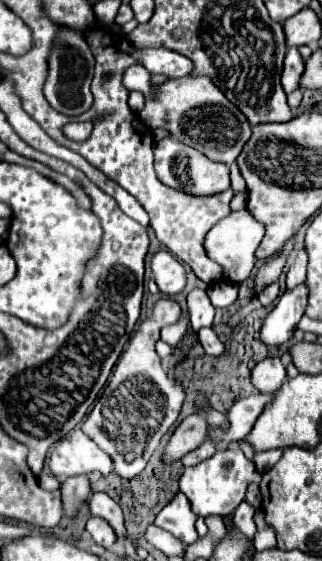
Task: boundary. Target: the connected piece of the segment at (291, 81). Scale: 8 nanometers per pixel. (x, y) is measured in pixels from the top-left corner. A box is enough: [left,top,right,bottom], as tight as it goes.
[281,49,305,93]

